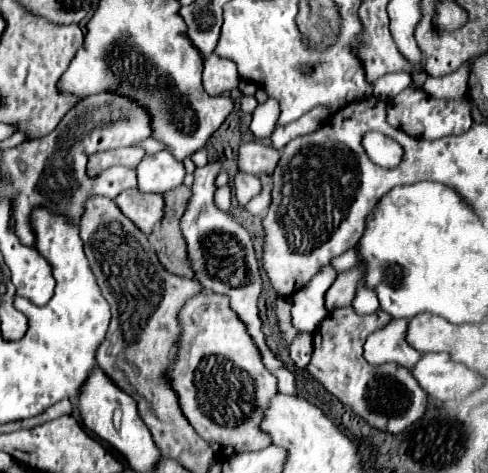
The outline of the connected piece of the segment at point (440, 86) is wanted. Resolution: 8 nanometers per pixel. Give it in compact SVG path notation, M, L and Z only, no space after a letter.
M472 59L462 63L462 67L458 71L452 71L450 75L444 75L444 77L428 75L422 89L426 89L426 93L432 95L432 97L446 97L446 99L464 97L466 91L468 91L470 65L472 65Z

